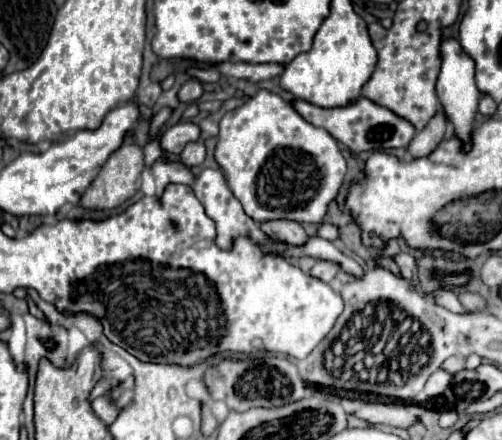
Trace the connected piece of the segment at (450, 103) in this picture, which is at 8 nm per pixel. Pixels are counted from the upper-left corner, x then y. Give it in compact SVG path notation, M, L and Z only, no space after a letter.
M442 39L440 57L442 57L442 65L440 65L440 75L438 75L438 83L436 83L436 93L438 93L444 113L448 115L448 121L454 125L454 135L460 137L464 141L464 145L468 147L472 121L474 121L474 115L478 111L478 101L480 101L480 91L476 89L476 83L474 83L472 59L468 59L468 55L464 55L464 49L460 47L458 39Z

